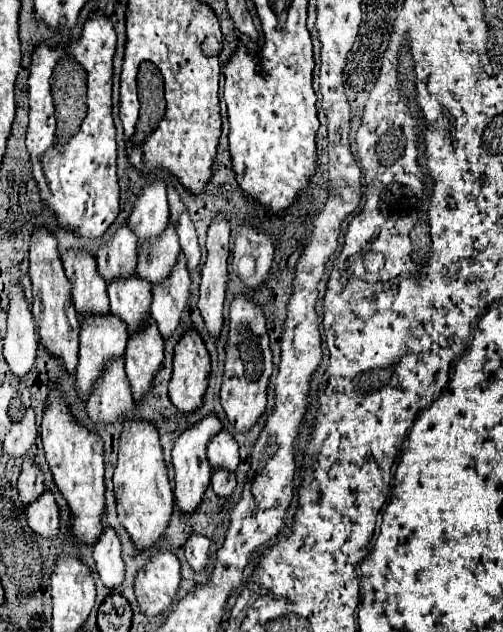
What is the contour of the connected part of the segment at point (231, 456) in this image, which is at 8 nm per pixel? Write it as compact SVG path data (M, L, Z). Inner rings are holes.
M226 430L216 434L216 438L208 444L208 454L206 456L208 456L208 462L214 470L224 468L224 470L234 472L238 468L238 462L240 462L238 444Z

